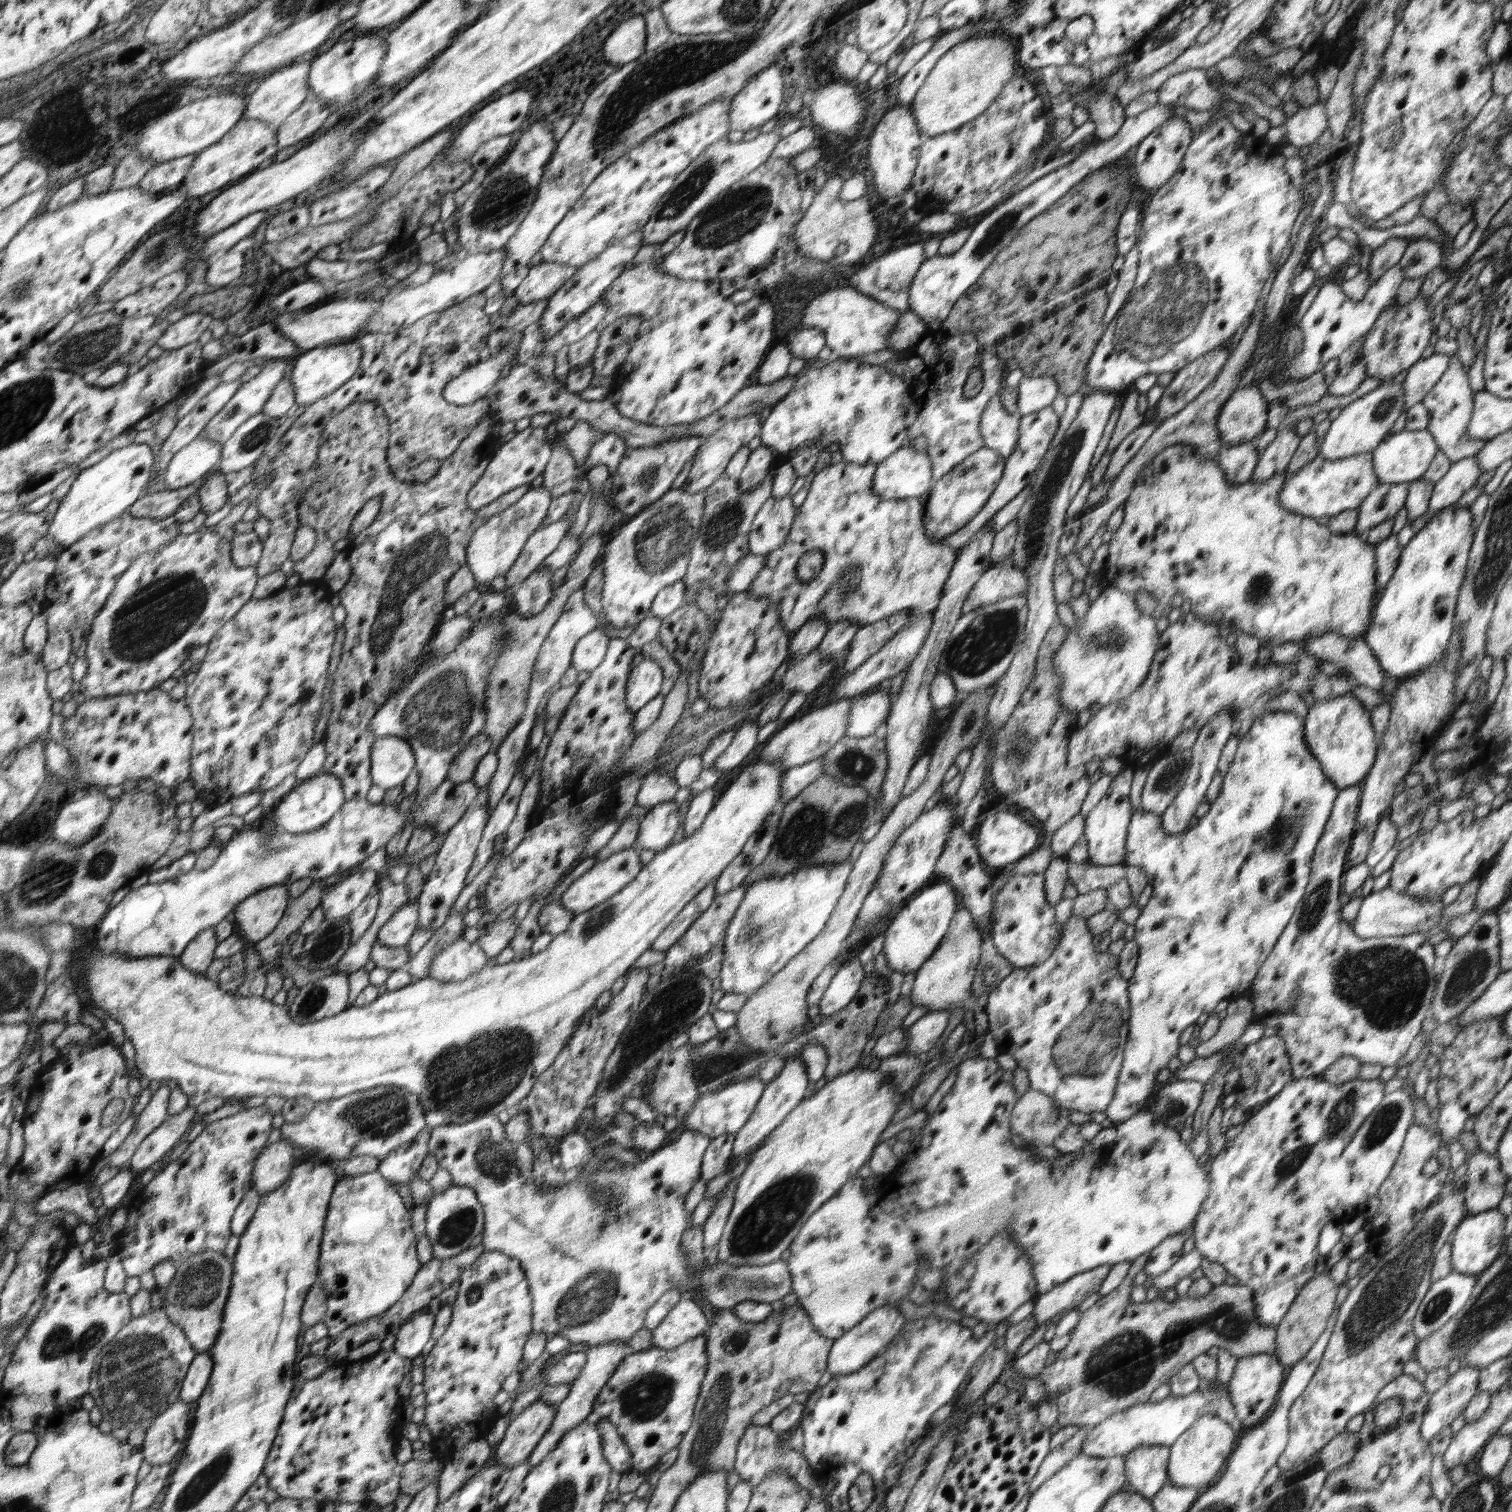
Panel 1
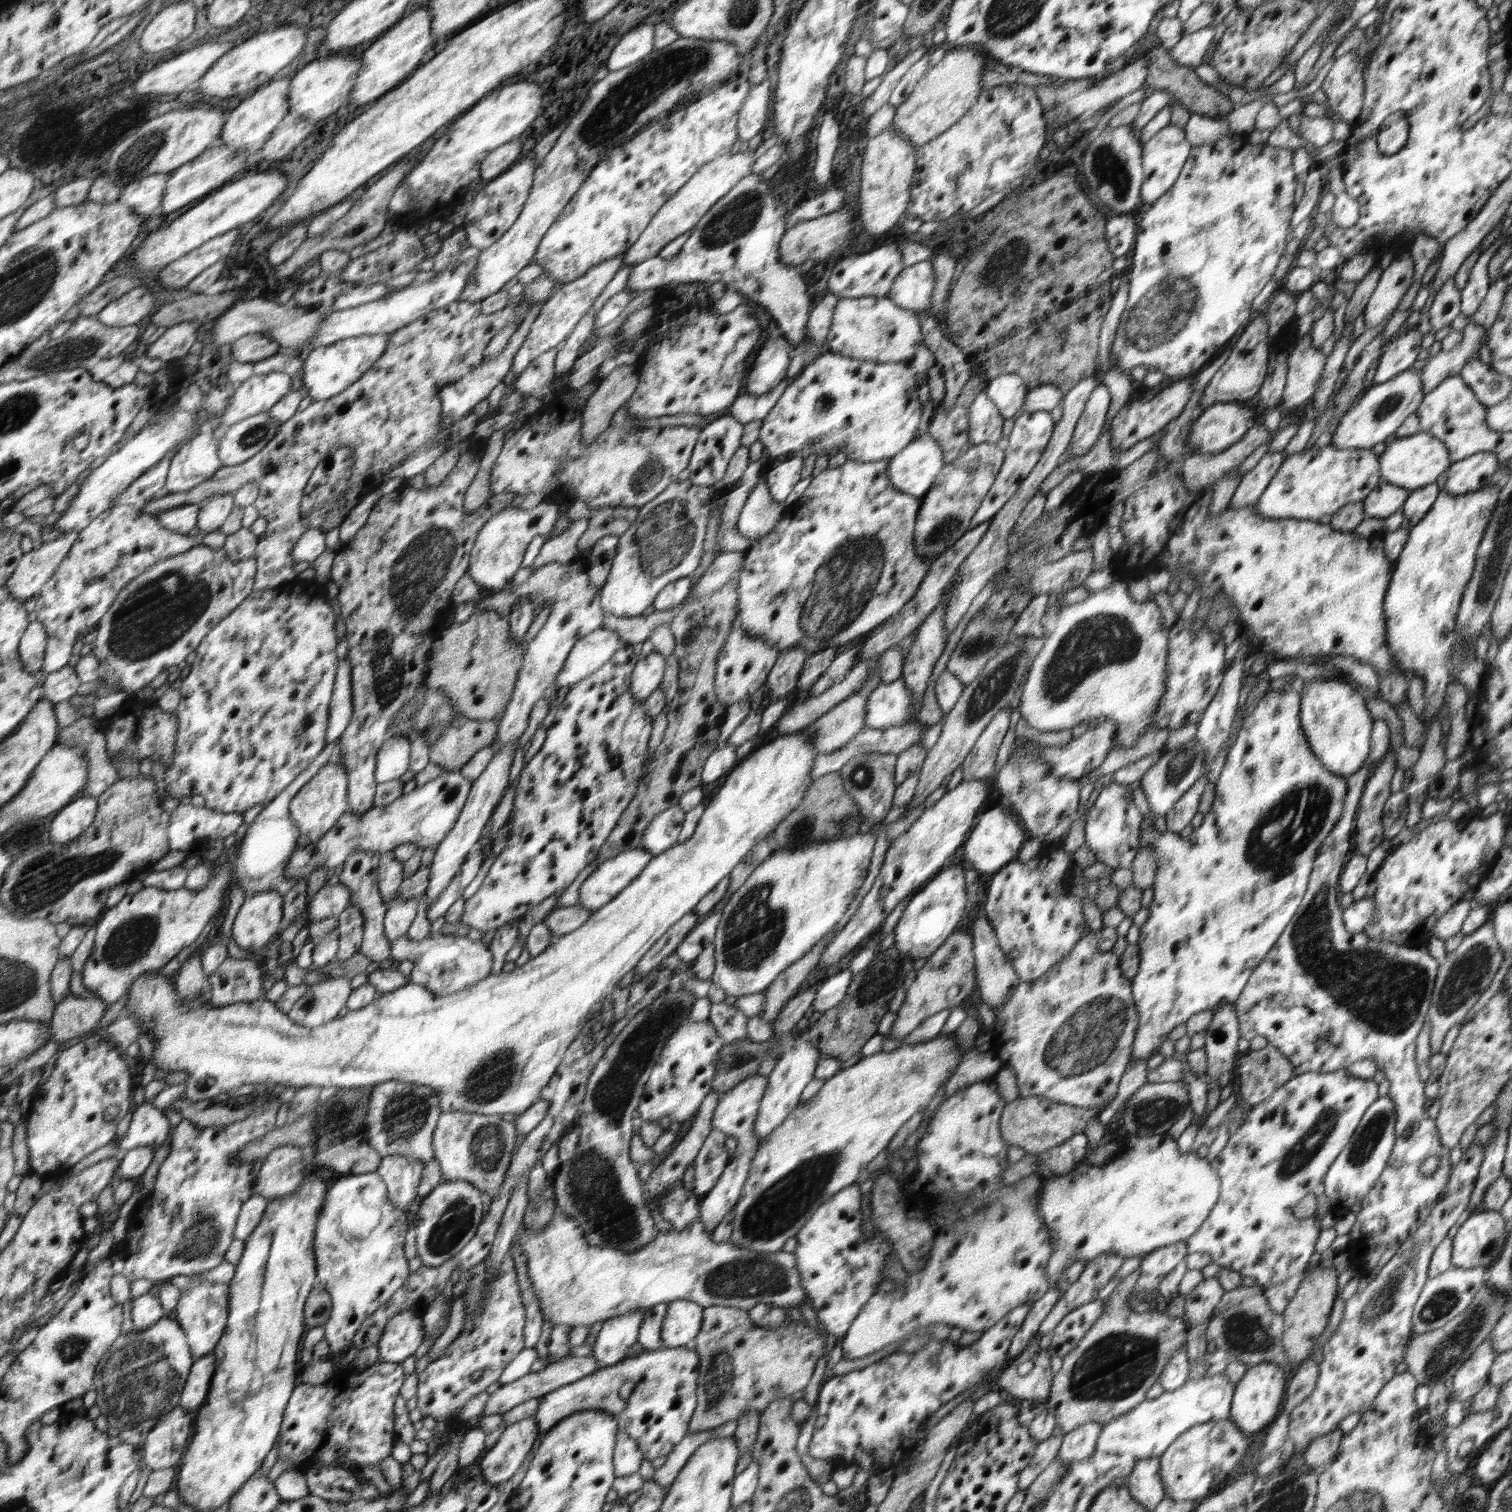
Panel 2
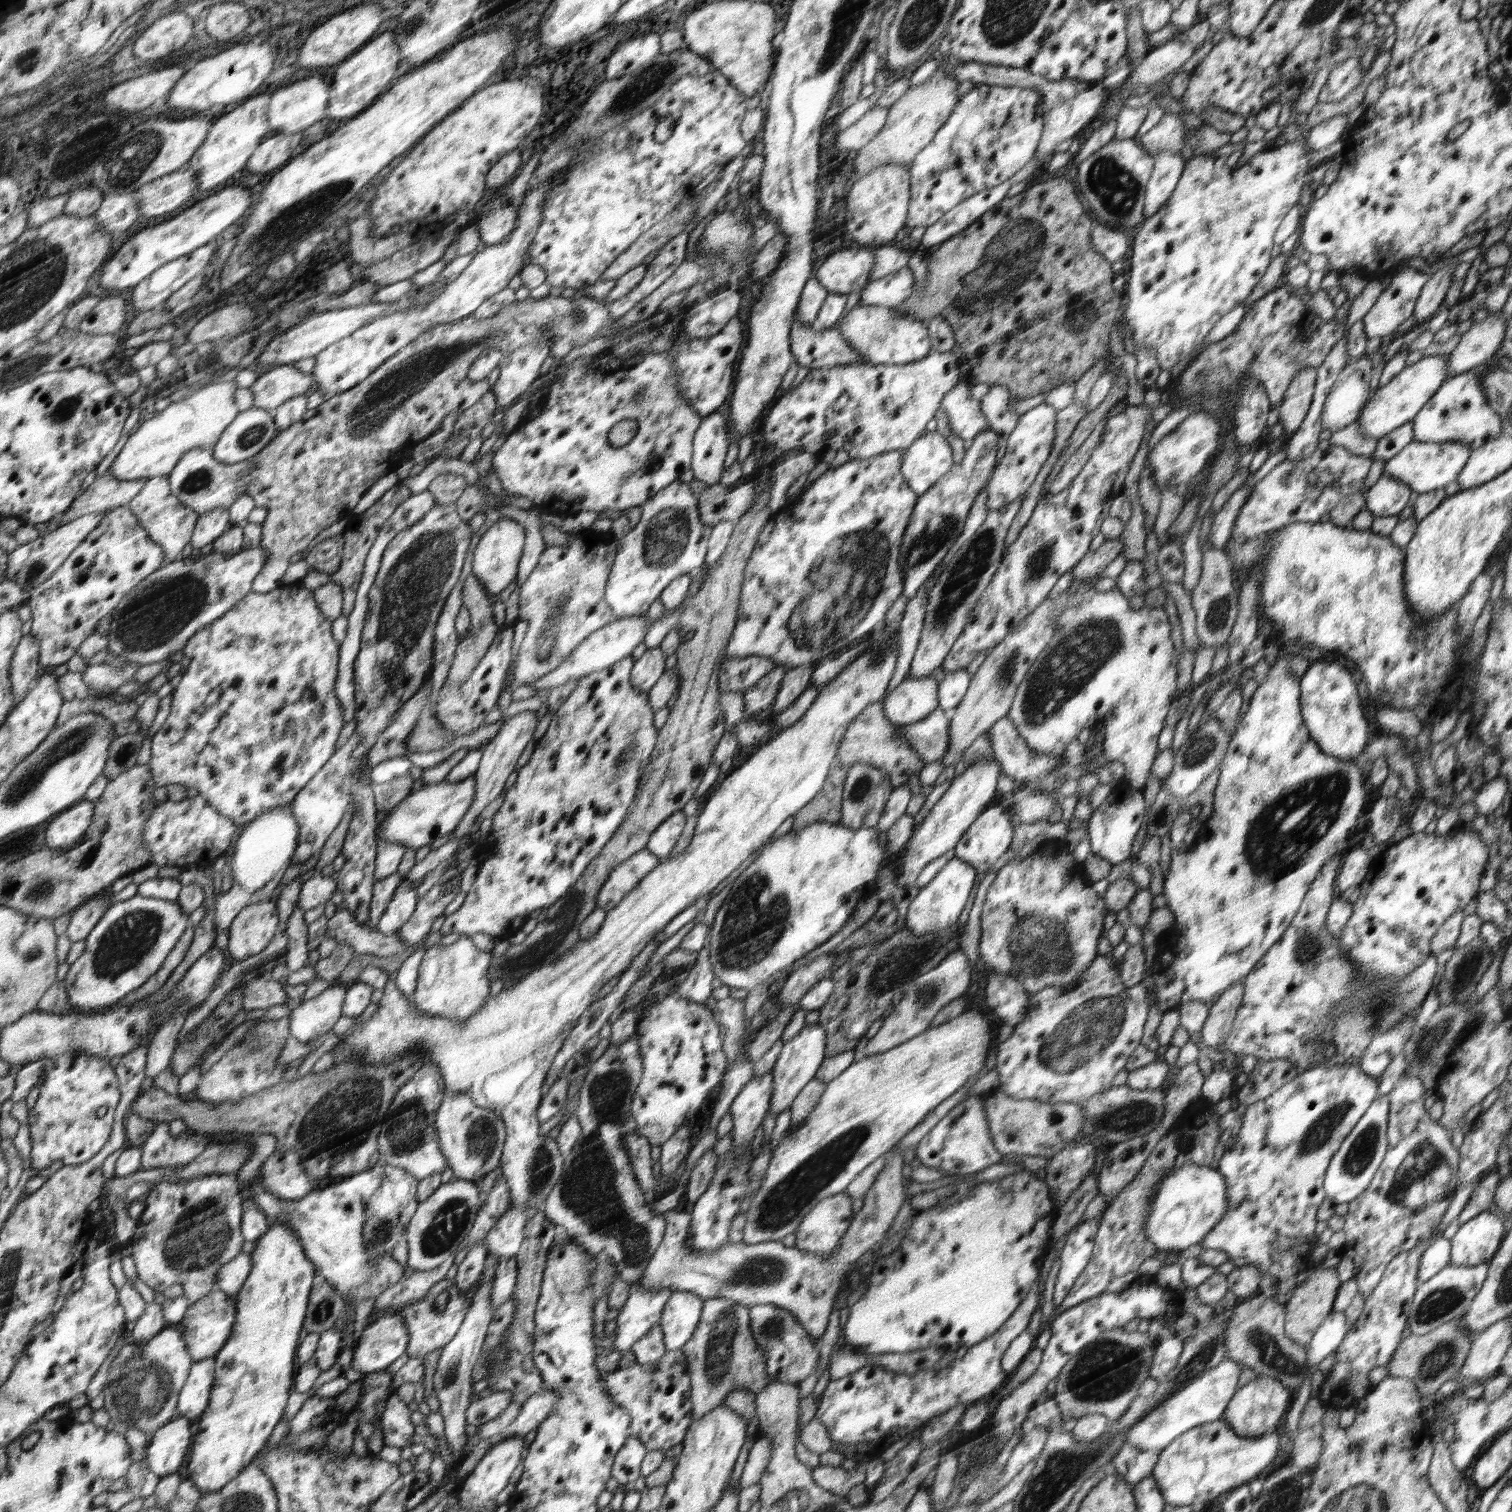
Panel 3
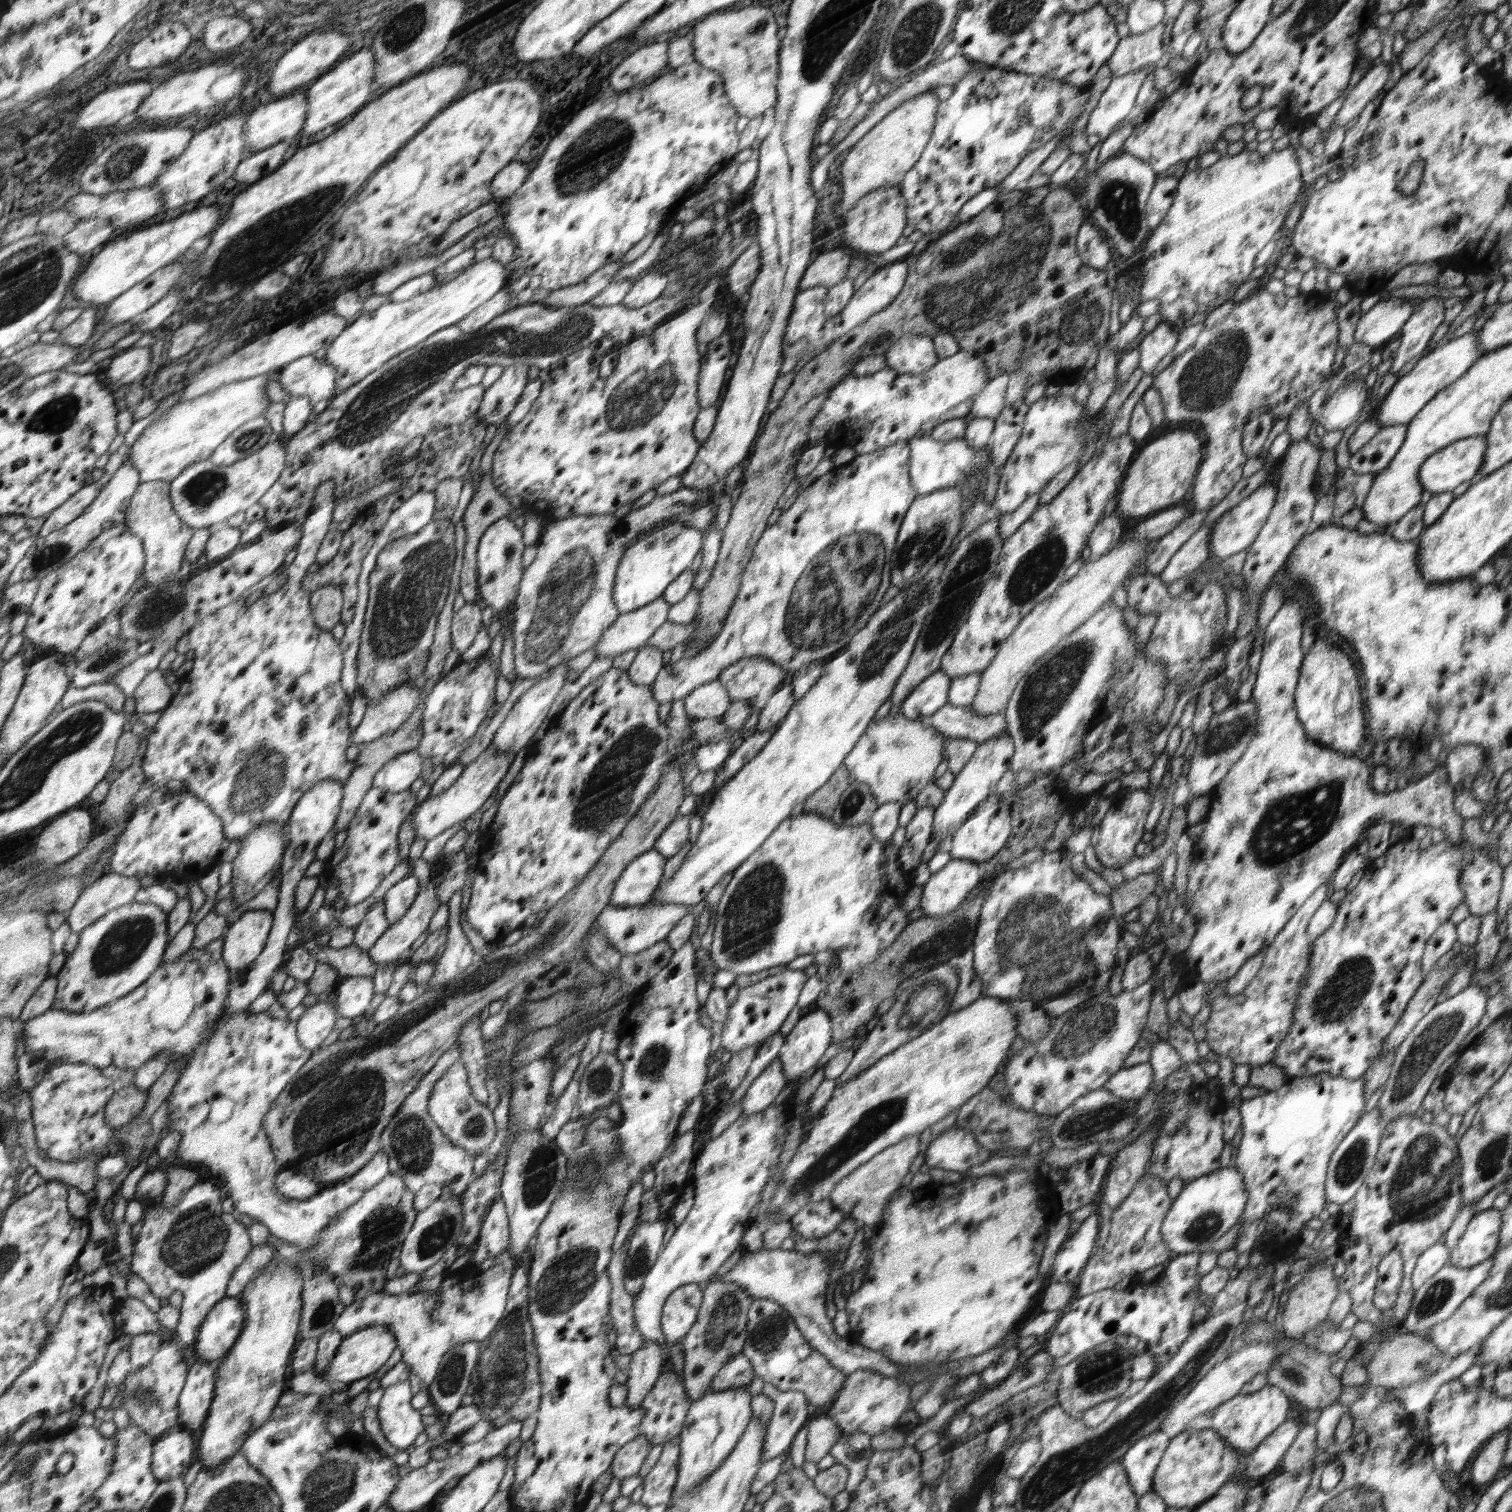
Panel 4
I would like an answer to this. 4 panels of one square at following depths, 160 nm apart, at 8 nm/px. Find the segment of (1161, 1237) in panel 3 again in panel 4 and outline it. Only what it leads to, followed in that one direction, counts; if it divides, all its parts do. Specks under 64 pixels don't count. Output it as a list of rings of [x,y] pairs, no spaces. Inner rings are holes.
[[[1234,1166],[1220,1167],[1208,1175],[1199,1176],[1188,1184],[1184,1184],[1178,1197],[1172,1201],[1170,1210],[1161,1224],[1162,1239],[1174,1254],[1194,1252],[1202,1255],[1209,1252],[1212,1250],[1214,1242],[1239,1222],[1247,1200],[1248,1193],[1245,1189],[1244,1179],[1241,1176],[1241,1172]]]

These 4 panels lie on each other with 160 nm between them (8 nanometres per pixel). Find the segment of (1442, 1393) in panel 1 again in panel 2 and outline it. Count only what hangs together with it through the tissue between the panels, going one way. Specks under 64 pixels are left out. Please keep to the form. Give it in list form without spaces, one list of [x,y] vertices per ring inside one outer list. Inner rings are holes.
[[[1486,1337],[1455,1372],[1452,1390],[1448,1391],[1449,1401],[1454,1399],[1464,1402],[1473,1398],[1485,1386],[1496,1354],[1491,1338]]]

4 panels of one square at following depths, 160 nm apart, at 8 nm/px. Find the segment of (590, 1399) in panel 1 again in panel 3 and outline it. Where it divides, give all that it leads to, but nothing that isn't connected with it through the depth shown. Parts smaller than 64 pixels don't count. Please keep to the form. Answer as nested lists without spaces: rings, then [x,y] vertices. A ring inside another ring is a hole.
[[[633,1288],[618,1319],[610,1326],[616,1332],[614,1348],[619,1353],[632,1349],[636,1341],[646,1337],[661,1320],[663,1309],[670,1301],[670,1290],[650,1292],[644,1288]]]

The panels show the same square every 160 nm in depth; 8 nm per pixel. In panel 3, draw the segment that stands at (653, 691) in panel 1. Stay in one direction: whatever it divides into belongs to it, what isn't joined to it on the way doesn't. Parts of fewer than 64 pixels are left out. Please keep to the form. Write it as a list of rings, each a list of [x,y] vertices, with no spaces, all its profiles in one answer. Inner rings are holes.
[[[654,647],[646,649],[635,661],[631,670],[631,682],[637,689],[647,693],[656,684],[658,678],[664,674],[666,657],[659,647]]]

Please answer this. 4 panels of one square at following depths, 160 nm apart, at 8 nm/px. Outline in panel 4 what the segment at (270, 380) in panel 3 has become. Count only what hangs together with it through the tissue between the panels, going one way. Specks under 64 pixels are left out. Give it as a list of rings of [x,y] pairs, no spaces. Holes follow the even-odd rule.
[[[309,354],[284,366],[277,374],[277,381],[290,393],[291,398],[308,395],[309,401],[315,405],[336,395],[338,372],[324,359],[318,360]]]

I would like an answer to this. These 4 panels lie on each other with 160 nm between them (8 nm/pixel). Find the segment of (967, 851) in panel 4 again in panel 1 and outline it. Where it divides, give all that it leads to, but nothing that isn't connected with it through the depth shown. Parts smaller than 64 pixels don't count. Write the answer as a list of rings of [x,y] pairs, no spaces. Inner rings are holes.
[[[987,808],[987,817],[980,832],[978,832],[977,849],[985,867],[1004,868],[1022,857],[1028,856],[1038,848],[1038,832],[1034,826],[1030,826],[1018,814],[1012,812],[992,812],[994,808]]]

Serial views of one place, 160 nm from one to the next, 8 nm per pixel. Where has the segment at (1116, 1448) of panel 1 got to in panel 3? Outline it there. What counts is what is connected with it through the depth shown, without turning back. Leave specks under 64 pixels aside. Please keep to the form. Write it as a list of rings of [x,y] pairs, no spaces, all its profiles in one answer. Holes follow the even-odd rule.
[[[1226,1358],[1222,1359],[1218,1366],[1207,1370],[1197,1380],[1190,1382],[1180,1393],[1172,1395],[1165,1400],[1160,1406],[1147,1412],[1138,1424],[1135,1424],[1127,1434],[1125,1444],[1132,1445],[1142,1450],[1157,1450],[1161,1452],[1187,1430],[1214,1422],[1221,1418],[1222,1413],[1226,1410],[1228,1403],[1239,1390],[1238,1377],[1242,1373],[1239,1361]]]

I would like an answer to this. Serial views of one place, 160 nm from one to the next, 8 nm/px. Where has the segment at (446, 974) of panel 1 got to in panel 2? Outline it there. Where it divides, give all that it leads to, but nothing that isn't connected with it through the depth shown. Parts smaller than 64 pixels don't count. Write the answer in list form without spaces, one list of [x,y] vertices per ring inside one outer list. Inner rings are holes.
[[[406,934],[391,940],[390,946],[390,959],[394,961],[411,960],[414,963],[409,981],[427,987],[432,994],[440,996],[460,992],[463,988],[486,978],[490,974],[492,962],[494,962],[489,947],[480,941],[470,940],[467,936],[440,934],[416,941],[410,939]]]

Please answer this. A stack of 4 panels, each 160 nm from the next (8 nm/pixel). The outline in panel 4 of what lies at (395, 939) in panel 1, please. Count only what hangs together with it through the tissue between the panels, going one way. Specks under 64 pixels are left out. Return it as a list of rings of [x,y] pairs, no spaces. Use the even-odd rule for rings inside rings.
[[[409,874],[384,894],[385,916],[390,925],[406,916],[419,897],[420,890],[416,876]]]

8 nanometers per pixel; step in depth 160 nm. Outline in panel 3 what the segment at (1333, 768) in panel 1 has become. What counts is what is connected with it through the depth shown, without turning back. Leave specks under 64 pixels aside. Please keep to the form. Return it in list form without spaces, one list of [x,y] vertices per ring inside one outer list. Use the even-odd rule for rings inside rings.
[[[1316,661],[1301,676],[1299,701],[1303,723],[1322,752],[1342,762],[1358,759],[1368,742],[1368,721],[1352,675],[1338,661]]]

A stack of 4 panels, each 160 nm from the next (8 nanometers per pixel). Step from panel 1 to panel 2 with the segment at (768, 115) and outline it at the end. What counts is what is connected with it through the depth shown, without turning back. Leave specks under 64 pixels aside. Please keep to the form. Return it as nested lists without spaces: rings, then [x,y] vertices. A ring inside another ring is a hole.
[[[768,77],[758,85],[751,86],[751,93],[746,104],[740,109],[738,120],[739,140],[745,141],[760,134],[762,128],[768,126],[768,110],[770,110],[770,82]]]

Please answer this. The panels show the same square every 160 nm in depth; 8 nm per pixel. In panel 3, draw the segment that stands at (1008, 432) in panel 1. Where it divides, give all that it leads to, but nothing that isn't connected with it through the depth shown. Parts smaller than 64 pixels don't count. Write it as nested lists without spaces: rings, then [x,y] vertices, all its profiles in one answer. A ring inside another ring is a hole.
[[[969,380],[960,382],[943,396],[941,408],[948,417],[950,429],[956,437],[969,443],[984,430],[990,430],[988,419],[984,419],[981,400],[969,396]]]

